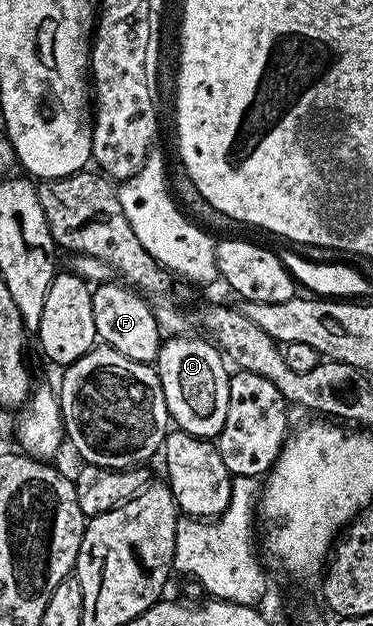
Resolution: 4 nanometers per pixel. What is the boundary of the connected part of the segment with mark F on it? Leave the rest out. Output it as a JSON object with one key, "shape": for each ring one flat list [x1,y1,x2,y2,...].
{"shape":[[116,280,102,282,93,290,93,315,98,339,104,345,115,348,115,352,123,352,123,356,131,360,156,363,163,335,161,329,157,327,153,306,145,303,143,300,145,298,136,289,117,282]]}

